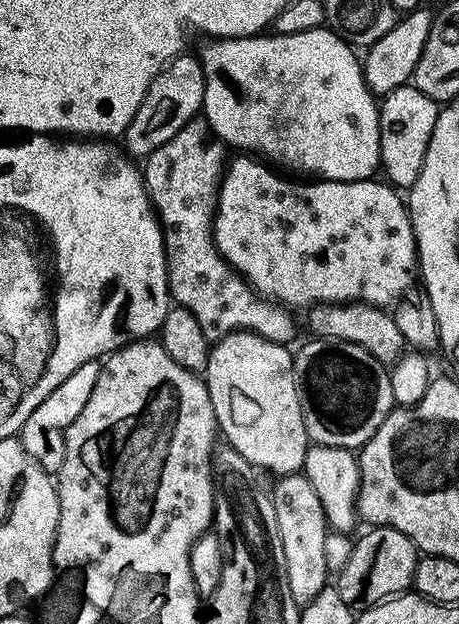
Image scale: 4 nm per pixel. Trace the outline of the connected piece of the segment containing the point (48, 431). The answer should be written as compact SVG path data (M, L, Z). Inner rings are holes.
M97 362L85 363L76 373L54 390L40 406L26 419L26 424L20 430L20 442L27 455L42 466L47 473L57 473L64 465L66 452L66 431L80 417L84 405L88 405L88 397L92 397L92 389L98 380L100 367Z

